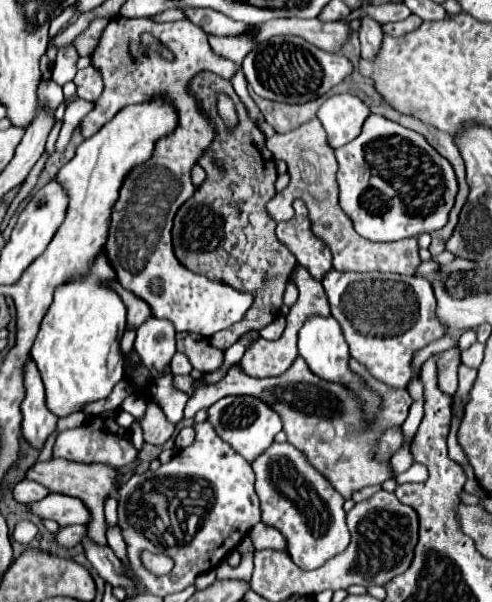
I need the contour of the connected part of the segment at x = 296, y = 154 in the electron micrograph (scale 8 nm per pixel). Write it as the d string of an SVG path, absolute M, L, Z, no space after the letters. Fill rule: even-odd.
M311 119L307 123L303 123L301 127L289 131L289 133L275 133L271 139L267 139L267 149L273 153L275 159L283 159L289 167L289 174L280 174L275 183L275 189L281 191L267 203L267 211L269 215L277 223L282 221L288 221L294 215L294 209L292 207L293 202L296 199L303 199L307 209L309 209L309 219L311 219L311 231L323 241L327 243L327 247L333 251L335 255L335 268L337 271L383 271L383 273L399 273L399 275L415 275L417 273L417 267L421 265L421 257L419 257L419 245L417 245L417 239L403 239L403 241L395 241L395 243L373 243L373 241L367 241L363 237L359 237L351 225L351 219L341 211L339 207L339 195L337 195L337 181L335 181L335 175L337 175L337 161L333 157L333 149L327 145L327 135L323 133L323 125L319 119ZM319 159L331 159L331 165L327 163L327 167L333 167L333 179L327 175L331 171L325 171L323 163Z

